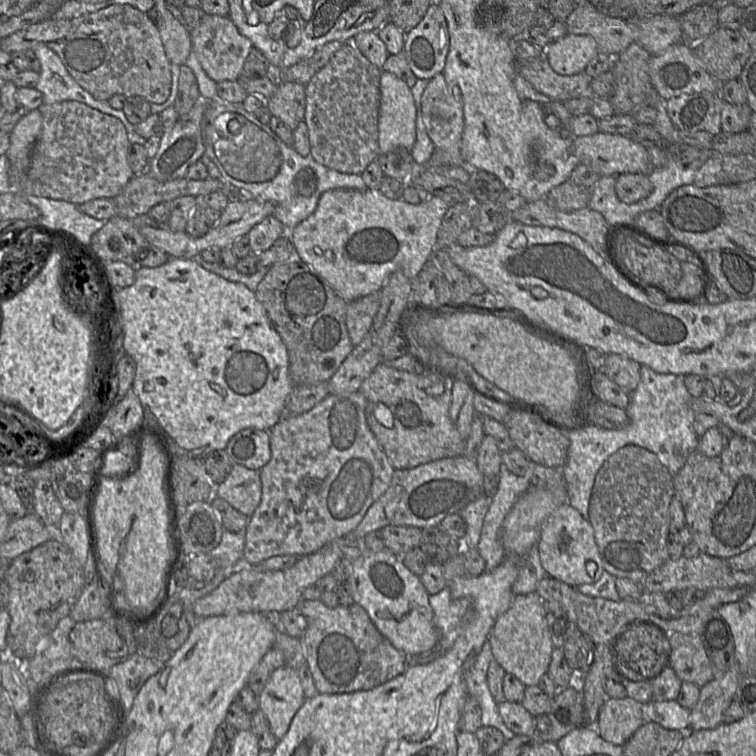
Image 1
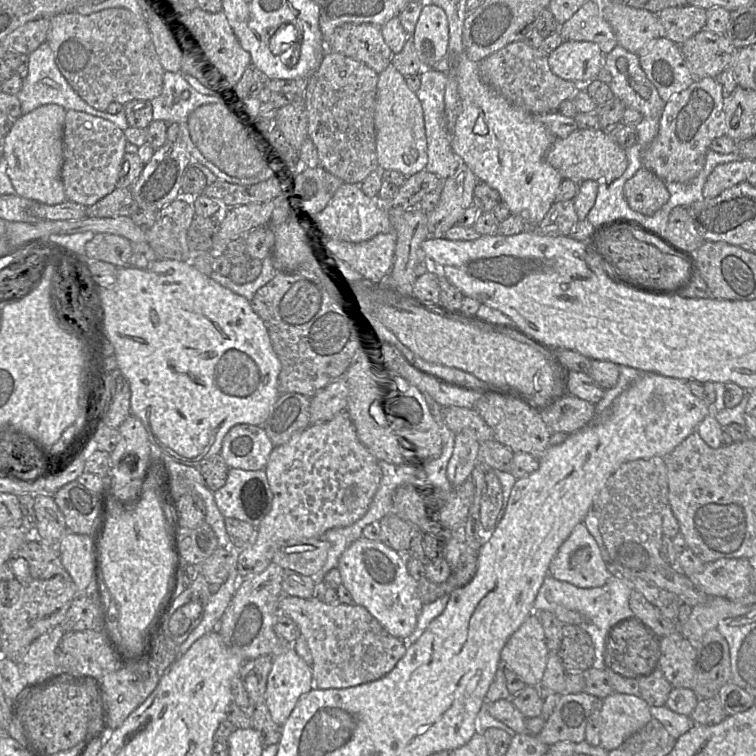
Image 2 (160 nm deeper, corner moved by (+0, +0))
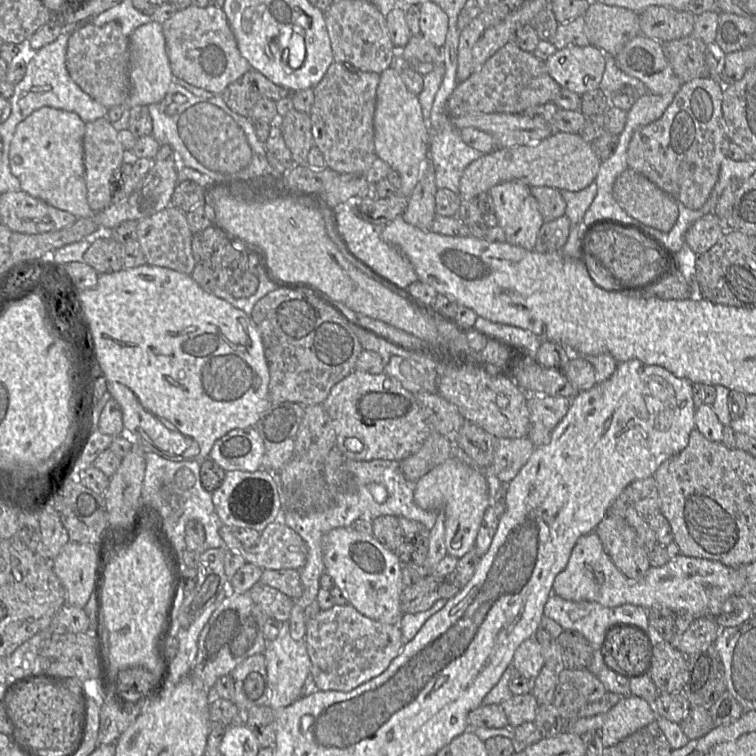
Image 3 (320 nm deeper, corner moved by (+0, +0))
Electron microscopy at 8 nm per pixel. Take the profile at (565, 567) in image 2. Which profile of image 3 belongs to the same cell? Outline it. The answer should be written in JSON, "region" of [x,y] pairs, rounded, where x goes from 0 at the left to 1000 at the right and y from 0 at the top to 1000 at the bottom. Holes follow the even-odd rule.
{"region":[[[787,704],[765,712],[759,721],[749,751],[733,767],[731,784],[754,795],[783,795],[800,803],[811,804],[825,799],[837,799],[853,806],[876,802],[890,807],[906,807],[918,817],[947,816],[955,808],[958,798],[971,787],[976,787],[983,775],[983,763],[976,751],[967,751],[944,741],[898,734],[886,739],[876,750],[860,750],[854,761],[844,769],[832,767],[813,749],[798,725],[798,720]]]}

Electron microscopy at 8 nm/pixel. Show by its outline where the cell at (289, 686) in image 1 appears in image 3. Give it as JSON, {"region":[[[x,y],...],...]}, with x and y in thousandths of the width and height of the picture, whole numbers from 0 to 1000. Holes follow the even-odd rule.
{"region":[[[377,833],[364,847],[354,848],[351,862],[352,889],[357,909],[354,934],[362,940],[378,935],[399,922],[402,907],[411,889],[411,874],[402,847],[389,847]]]}

